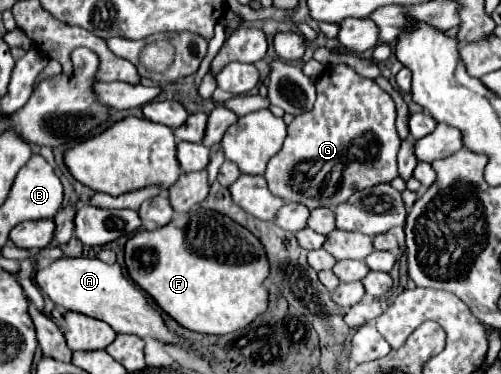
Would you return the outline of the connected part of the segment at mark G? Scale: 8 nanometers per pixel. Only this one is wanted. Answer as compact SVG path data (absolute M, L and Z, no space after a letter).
M349 64L327 66L317 78L317 102L315 106L295 116L287 126L287 138L283 148L269 160L265 180L273 196L287 202L299 202L307 208L335 208L345 202L353 192L375 186L379 182L391 182L397 178L397 152L401 148L401 138L395 130L395 104L391 96L377 86L375 80L359 76Z

